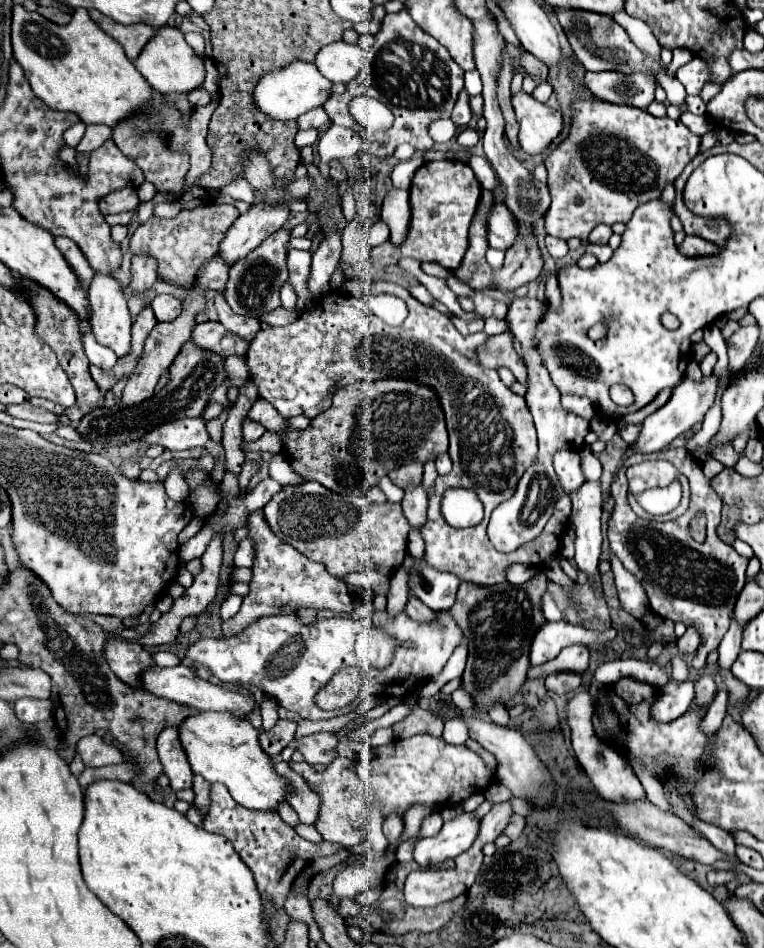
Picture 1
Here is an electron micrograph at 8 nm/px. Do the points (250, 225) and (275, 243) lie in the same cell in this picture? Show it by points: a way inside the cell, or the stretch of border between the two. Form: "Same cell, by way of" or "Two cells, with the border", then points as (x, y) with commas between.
Two cells, with the border (229, 267), (233, 266), (233, 263), (245, 258), (252, 250), (260, 246), (270, 234), (274, 234), (274, 232), (282, 229)

